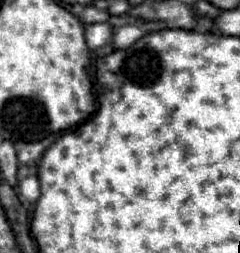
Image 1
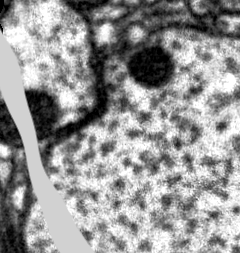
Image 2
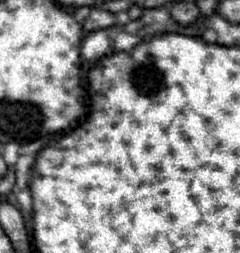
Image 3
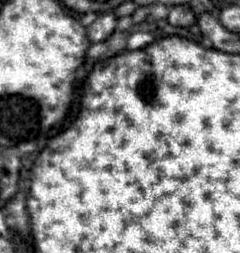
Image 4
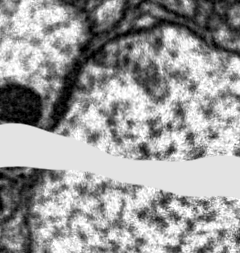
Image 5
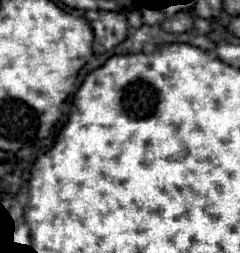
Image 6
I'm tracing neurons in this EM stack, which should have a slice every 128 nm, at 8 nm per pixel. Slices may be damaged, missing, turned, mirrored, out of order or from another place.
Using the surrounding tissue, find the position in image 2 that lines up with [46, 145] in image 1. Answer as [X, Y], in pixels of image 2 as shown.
[53, 141]

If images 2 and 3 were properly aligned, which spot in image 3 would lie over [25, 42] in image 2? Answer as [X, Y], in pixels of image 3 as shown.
[11, 50]

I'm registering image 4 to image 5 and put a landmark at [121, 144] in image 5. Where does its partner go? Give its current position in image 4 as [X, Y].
[121, 151]

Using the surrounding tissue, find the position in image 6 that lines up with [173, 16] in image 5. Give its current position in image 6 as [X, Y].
[174, 33]

